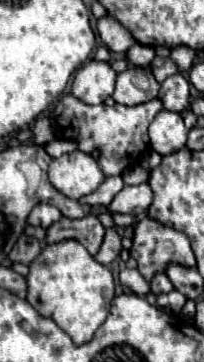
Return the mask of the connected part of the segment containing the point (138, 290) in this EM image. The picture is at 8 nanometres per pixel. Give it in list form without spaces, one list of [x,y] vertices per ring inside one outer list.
[[[122,268],[122,272],[120,272],[120,282],[122,282],[122,286],[130,288],[134,294],[140,294],[140,296],[144,296],[144,294],[148,294],[148,292],[150,292],[150,288],[148,288],[148,282],[142,278],[142,274],[140,274],[138,270]]]

